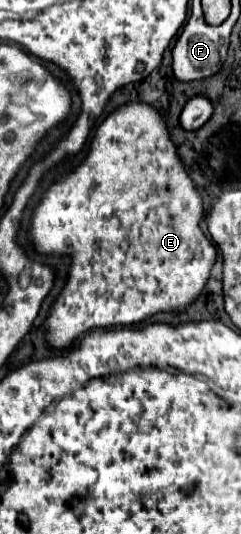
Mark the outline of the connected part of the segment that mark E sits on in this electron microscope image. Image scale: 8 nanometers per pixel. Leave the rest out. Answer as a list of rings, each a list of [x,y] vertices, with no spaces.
[[[145,103],[119,107],[99,125],[85,165],[63,172],[43,195],[29,231],[37,253],[71,257],[67,285],[47,319],[49,343],[67,347],[93,327],[131,325],[159,311],[185,311],[201,295],[217,253],[199,227],[203,219],[201,197],[183,169],[159,109]]]

